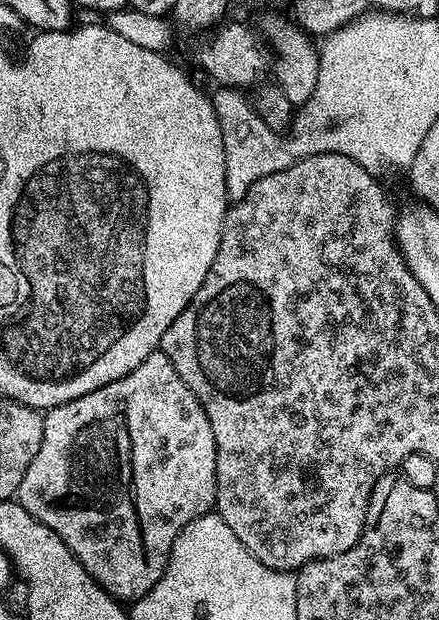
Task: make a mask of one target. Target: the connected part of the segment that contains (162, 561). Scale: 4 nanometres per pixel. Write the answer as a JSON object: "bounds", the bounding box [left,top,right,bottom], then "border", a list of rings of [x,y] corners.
{"bounds":[32,350,216,602],"border":[[[159,350],[151,352],[148,357],[134,370],[130,370],[122,378],[94,390],[90,394],[82,394],[82,398],[74,398],[70,402],[60,404],[56,408],[47,409],[44,417],[44,437],[47,440],[56,440],[56,444],[64,444],[64,448],[52,448],[48,456],[60,456],[64,460],[64,492],[56,492],[56,500],[52,500],[52,492],[40,484],[40,492],[32,488],[32,516],[38,522],[42,522],[50,530],[62,538],[62,542],[72,551],[74,558],[82,562],[82,566],[94,578],[102,590],[106,590],[115,600],[131,602],[140,600],[162,578],[162,574],[168,565],[168,556],[172,553],[174,542],[178,534],[191,520],[197,520],[199,516],[207,516],[213,511],[216,502],[216,443],[214,442],[214,430],[210,430],[210,418],[202,410],[198,398],[178,378],[178,370],[166,358],[166,354]]]}

